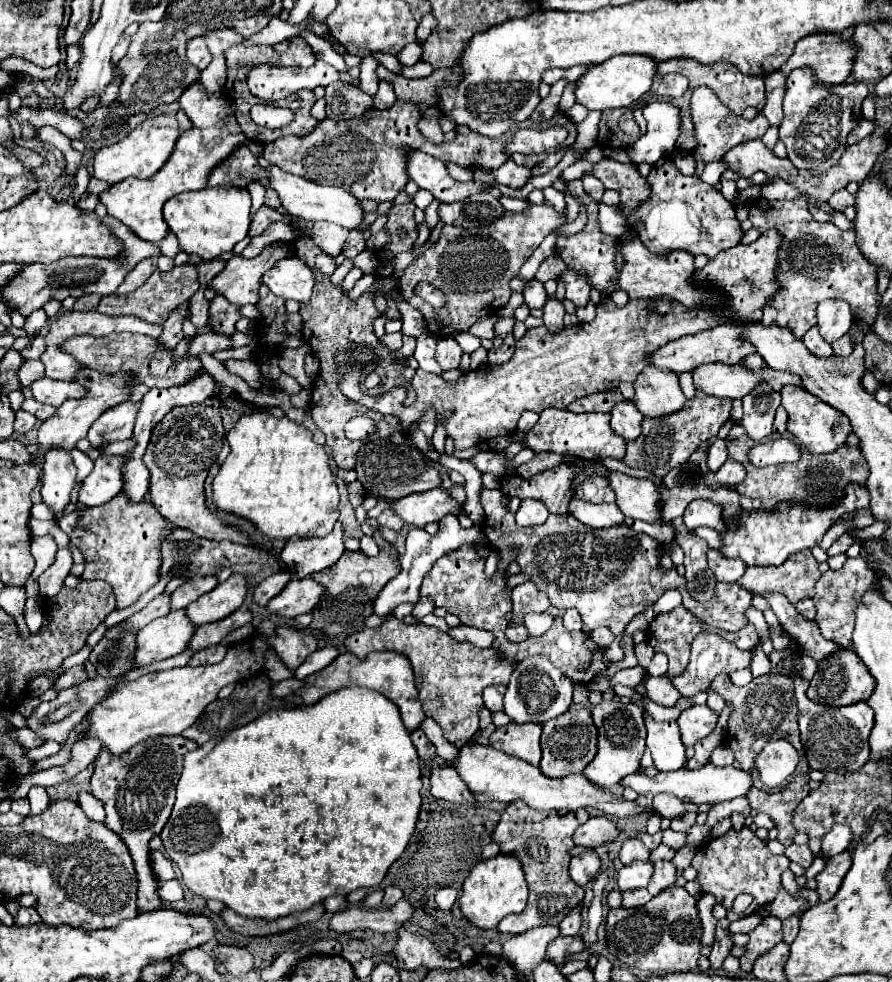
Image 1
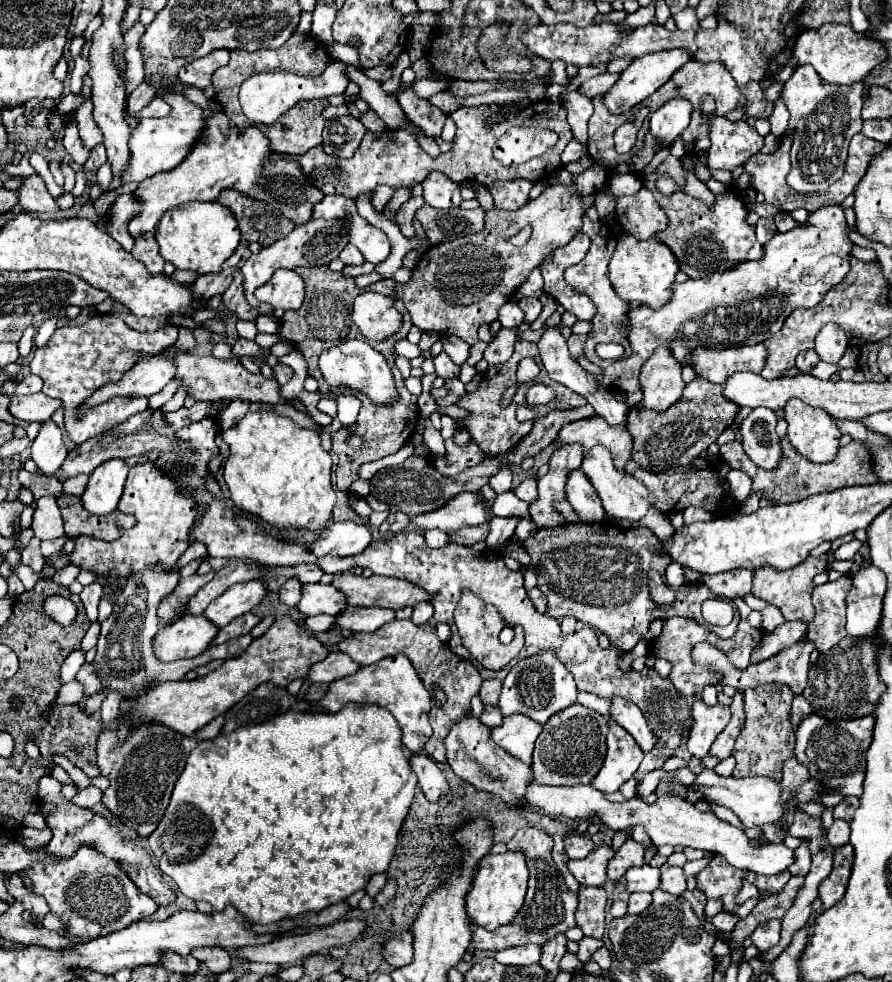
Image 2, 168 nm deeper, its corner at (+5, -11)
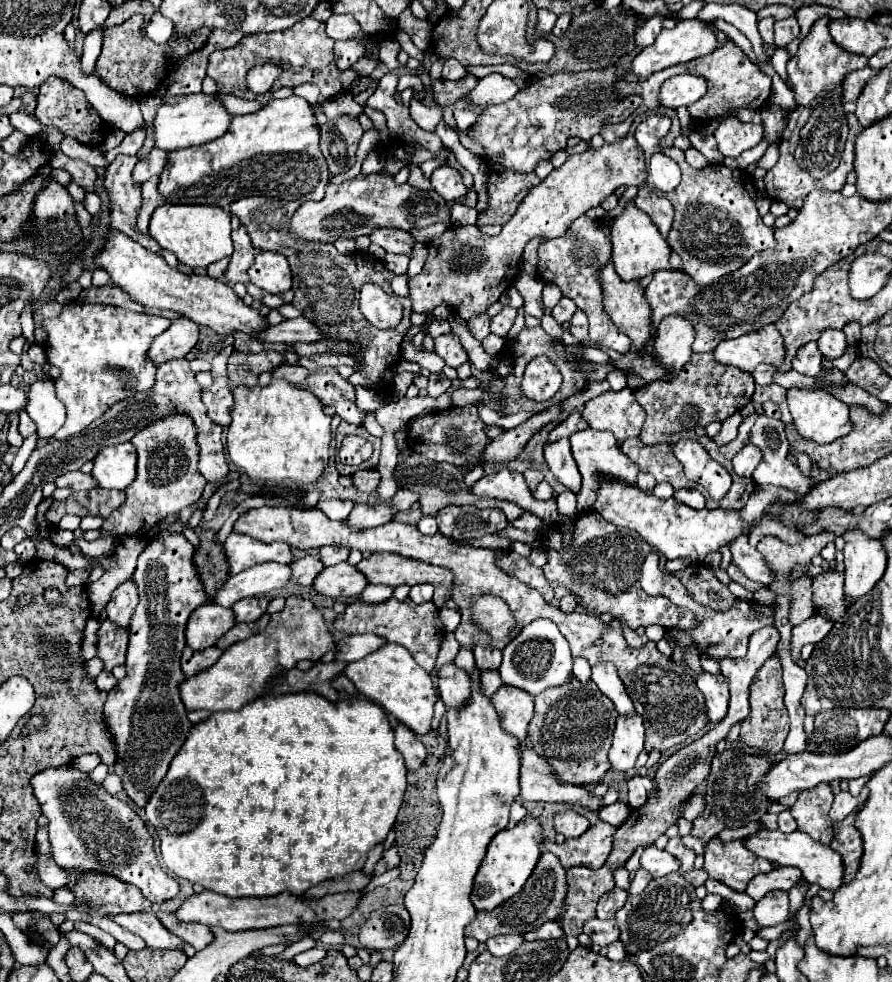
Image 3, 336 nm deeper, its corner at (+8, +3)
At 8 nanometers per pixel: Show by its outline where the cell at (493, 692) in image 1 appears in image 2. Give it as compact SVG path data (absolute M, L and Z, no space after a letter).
M500 679L484 681L484 683L480 685L480 697L482 697L482 701L484 701L484 703L490 703L490 705L498 705L500 689L502 689L502 681L500 681Z

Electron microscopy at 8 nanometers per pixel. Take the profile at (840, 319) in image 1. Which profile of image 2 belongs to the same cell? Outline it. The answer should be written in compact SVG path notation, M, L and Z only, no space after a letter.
M826 323L816 337L814 349L822 361L838 363L846 353L846 347L848 347L846 333L836 323Z

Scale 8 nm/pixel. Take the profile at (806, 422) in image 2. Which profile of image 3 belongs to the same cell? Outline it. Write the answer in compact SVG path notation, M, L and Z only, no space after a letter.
M789 389L787 391L787 403L793 415L793 425L799 431L801 437L811 439L819 445L833 443L835 439L845 437L851 431L849 421L849 405L839 401L827 391L803 391L803 389Z

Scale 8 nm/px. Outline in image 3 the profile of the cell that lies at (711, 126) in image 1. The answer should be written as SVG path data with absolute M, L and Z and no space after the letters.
M725 117L713 135L723 157L739 157L743 151L755 147L763 139L763 127L743 123L737 117Z

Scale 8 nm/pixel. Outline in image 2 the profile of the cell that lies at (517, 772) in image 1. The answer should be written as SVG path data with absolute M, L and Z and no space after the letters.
M538 783L528 785L526 793L528 803L524 809L532 811L548 811L556 815L566 815L572 819L588 819L598 817L610 831L626 831L636 825L644 825L646 833L654 841L656 847L660 845L680 845L680 847L694 847L710 853L724 855L730 865L746 871L754 871L758 875L774 875L788 869L794 863L794 851L788 849L784 843L766 843L766 845L752 845L746 833L738 827L732 827L726 821L720 821L710 811L698 811L694 803L690 803L682 795L664 793L656 799L656 803L648 805L642 799L630 801L610 801L604 793L594 789L592 785L576 785L576 787L546 787Z

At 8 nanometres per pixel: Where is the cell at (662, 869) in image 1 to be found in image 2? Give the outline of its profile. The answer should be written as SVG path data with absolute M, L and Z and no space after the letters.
M664 863L660 871L662 871L662 883L660 883L662 891L668 891L672 895L680 895L682 891L686 891L686 875L682 867L670 867Z

